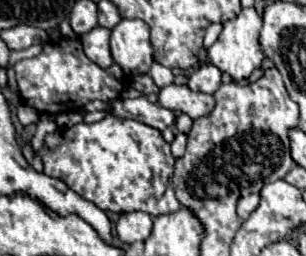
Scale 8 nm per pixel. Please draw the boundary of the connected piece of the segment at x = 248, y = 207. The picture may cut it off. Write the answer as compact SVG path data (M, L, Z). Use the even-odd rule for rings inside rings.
M250 194L250 196L240 198L240 200L238 200L238 208L236 208L236 210L238 210L238 216L246 220L246 218L256 210L258 202L260 202L260 196L258 196L258 194Z

